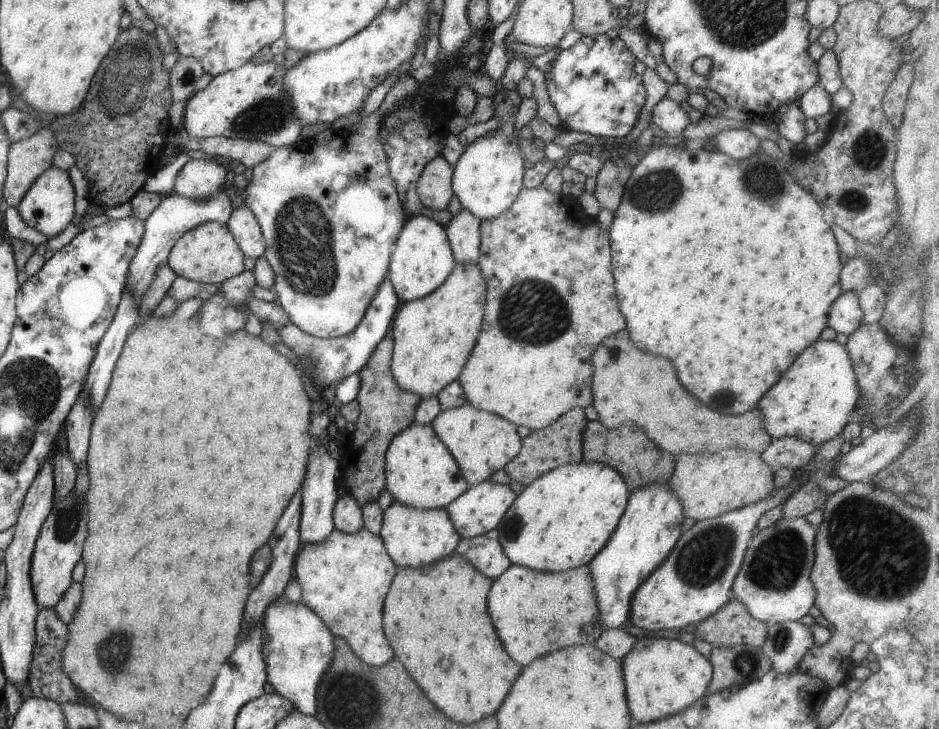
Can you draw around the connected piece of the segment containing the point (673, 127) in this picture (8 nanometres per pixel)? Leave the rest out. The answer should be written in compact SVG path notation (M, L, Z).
M666 96L654 104L650 112L651 126L660 128L664 133L681 133L690 123L688 114Z

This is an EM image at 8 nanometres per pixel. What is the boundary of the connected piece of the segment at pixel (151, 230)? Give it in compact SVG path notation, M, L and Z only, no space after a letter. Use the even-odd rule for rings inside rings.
M229 171L226 174L225 187L215 191L214 195L211 195L208 199L196 201L177 193L169 193L144 220L144 231L129 263L124 280L124 288L127 291L130 290L132 299L137 306L139 306L145 291L148 289L149 283L153 280L155 269L166 262L171 247L184 232L207 221L226 224L232 213L231 197L235 190L231 184L233 175L233 172Z

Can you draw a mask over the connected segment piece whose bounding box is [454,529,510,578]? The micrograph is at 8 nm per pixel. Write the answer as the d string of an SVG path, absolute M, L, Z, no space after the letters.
M495 529L474 537L460 537L454 554L464 556L473 568L477 568L487 578L497 578L510 565L510 560L504 555L499 544L498 532Z

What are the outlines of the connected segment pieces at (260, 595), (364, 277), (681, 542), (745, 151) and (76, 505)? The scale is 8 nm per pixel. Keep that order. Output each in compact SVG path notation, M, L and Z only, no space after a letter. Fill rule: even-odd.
M300 488L297 493L289 499L287 506L283 509L283 514L271 534L271 538L267 540L269 548L271 548L272 559L269 563L267 572L261 576L259 584L249 592L247 602L245 602L245 610L243 610L243 622L241 622L241 634L237 640L241 640L243 632L248 630L247 626L255 625L264 615L264 608L270 602L270 599L283 596L284 588L287 581L293 576L292 564L295 553L301 546L301 541L298 539L298 526L300 521Z
M377 112L368 115L363 114L362 119L349 128L333 131L331 140L322 146L317 144L313 138L310 138L302 141L297 140L292 145L273 149L273 152L268 154L264 161L252 168L253 175L249 179L249 185L245 192L244 190L241 191L245 194L245 200L242 204L247 206L255 215L265 241L263 255L274 272L274 283L271 291L275 294L275 301L286 312L287 318L305 334L332 339L351 332L363 316L367 303L371 300L377 285L383 280L383 277L387 276L386 272L388 271L392 247L405 222L405 216L402 214L403 208L401 208L393 179L389 176L385 151L377 135L380 126L382 126L382 118Z
M815 457L792 471L791 478L781 488L774 488L765 498L726 512L715 518L695 521L679 535L663 562L651 571L636 588L630 600L628 621L647 631L686 630L715 612L731 598L730 586L739 570L747 541L756 530L755 524L767 510L783 504L797 486L815 468Z
M743 128L723 130L709 140L712 150L726 154L732 159L746 159L753 153L761 151L759 139Z
M74 490L64 499L54 501L35 539L29 565L30 587L39 609L53 609L60 596L71 584L71 573L80 561L85 540L85 498L77 497Z

